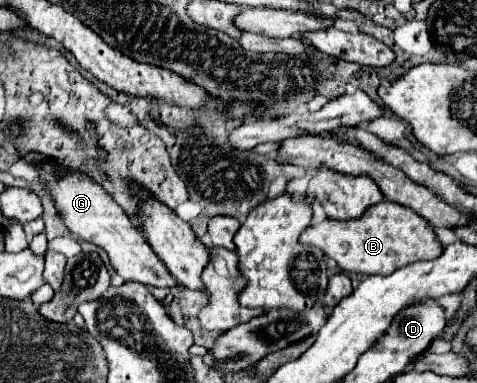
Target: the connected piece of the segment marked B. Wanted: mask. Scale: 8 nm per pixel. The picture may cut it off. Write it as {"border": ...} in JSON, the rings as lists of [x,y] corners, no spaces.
{"border":[[[382,201],[354,221],[326,219],[320,225],[310,225],[302,233],[300,241],[320,247],[326,257],[334,257],[338,261],[342,271],[360,275],[390,275],[402,265],[418,259],[434,259],[444,251],[444,245],[422,215],[394,201]]]}

